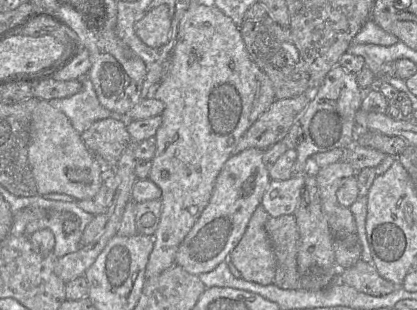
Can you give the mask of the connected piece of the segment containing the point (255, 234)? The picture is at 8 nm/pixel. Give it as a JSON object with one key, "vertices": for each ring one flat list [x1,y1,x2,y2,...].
{"vertices":[[260,204,251,216,243,237,229,254,229,260,240,271,243,279,264,286,273,284,276,272,276,257,265,230,265,223,269,217]]}

